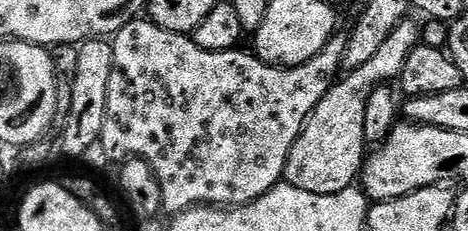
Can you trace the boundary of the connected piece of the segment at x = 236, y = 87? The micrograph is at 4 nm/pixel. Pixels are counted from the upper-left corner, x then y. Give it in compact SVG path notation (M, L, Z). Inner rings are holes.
M136 20L125 24L113 36L113 76L109 76L109 92L105 102L105 128L101 130L99 146L107 158L112 158L115 164L122 164L129 158L140 158L149 163L157 180L161 183L163 209L168 215L184 214L194 206L221 206L230 208L244 206L256 202L265 192L284 181L285 164L289 160L289 152L297 140L297 136L307 123L307 118L317 108L317 104L335 85L343 70L343 57L347 51L346 37L332 38L325 48L313 60L300 66L271 66L267 62L255 57L254 53L243 51L243 48L226 50L225 52L209 52L195 43L194 37L169 32L149 20Z

